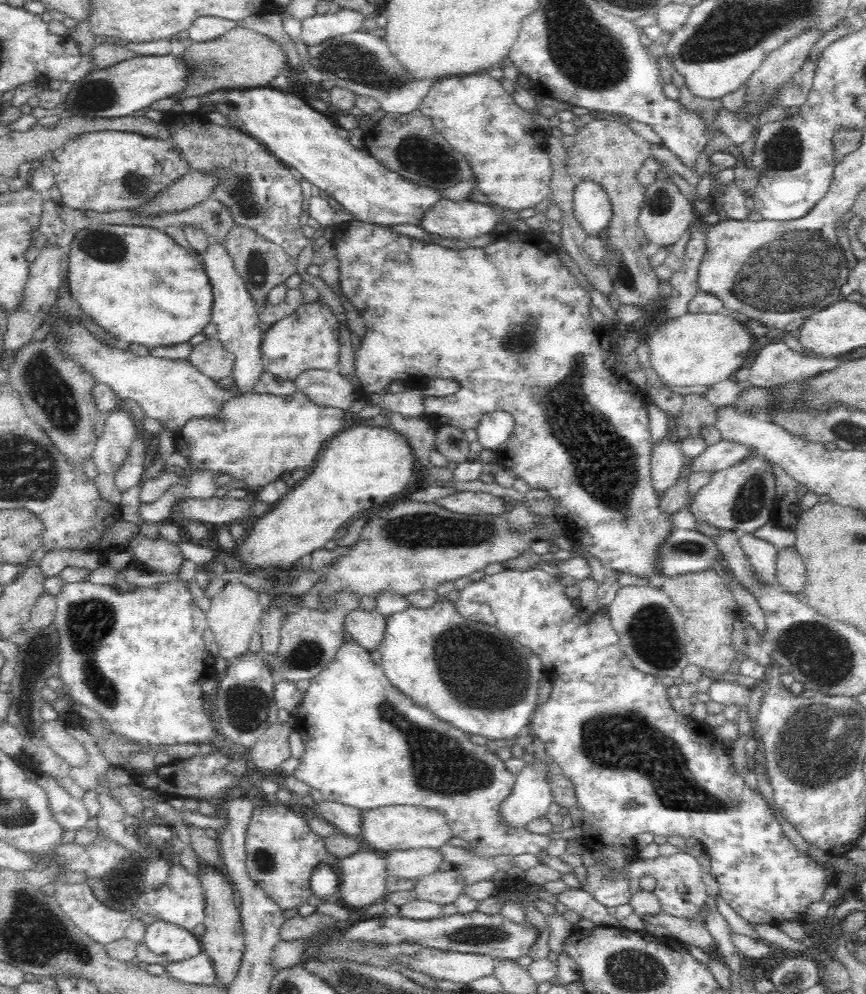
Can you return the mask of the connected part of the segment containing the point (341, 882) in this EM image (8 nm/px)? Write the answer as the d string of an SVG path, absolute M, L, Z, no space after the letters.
M356 852L334 862L338 895L348 906L370 906L386 896L386 864L378 852Z

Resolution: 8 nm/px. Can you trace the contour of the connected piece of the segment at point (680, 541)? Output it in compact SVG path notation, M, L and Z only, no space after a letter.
M670 528L670 534L658 546L656 574L667 579L676 578L686 573L702 572L717 567L720 549L712 538L696 530Z

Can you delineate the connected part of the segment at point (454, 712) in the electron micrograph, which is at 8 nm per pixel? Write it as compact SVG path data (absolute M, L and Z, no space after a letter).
M438 600L430 608L413 608L408 609L387 617L387 624L383 632L382 640L378 652L381 654L381 660L379 662L382 670L388 680L397 688L406 694L410 700L413 700L416 704L427 708L435 717L438 717L442 722L448 722L452 724L454 728L458 728L462 732L467 734L480 734L484 738L491 740L502 740L505 739L509 742L513 742L516 737L526 728L527 724L531 722L531 715L536 710L536 701L538 700L538 684L544 676L543 664L541 658L534 654L529 648L522 646L511 637L504 638L496 627L485 625L484 623L475 623L463 616L455 610L455 605L450 600Z

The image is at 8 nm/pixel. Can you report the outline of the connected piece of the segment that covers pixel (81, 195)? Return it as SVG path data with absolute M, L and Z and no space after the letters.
M99 131L88 132L70 138L53 150L54 164L49 164L54 184L61 194L61 201L74 210L95 213L116 212L136 208L142 202L154 198L162 188L170 186L178 176L186 174L190 165L181 150L166 136L148 137L134 132Z

